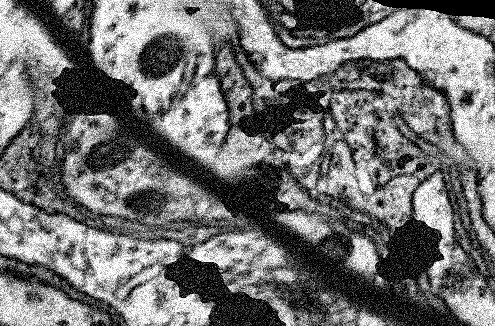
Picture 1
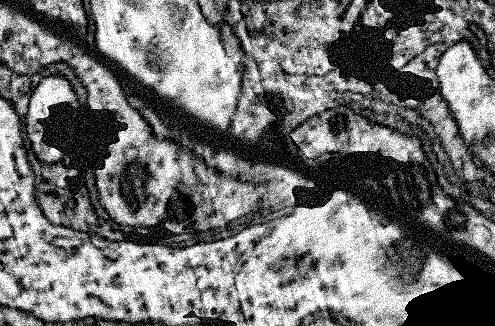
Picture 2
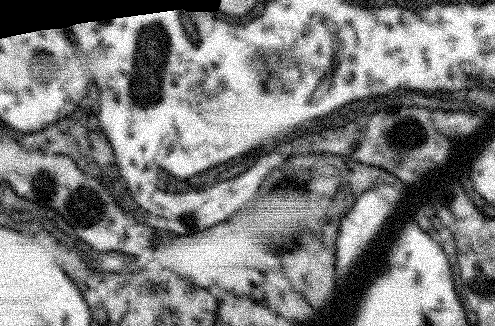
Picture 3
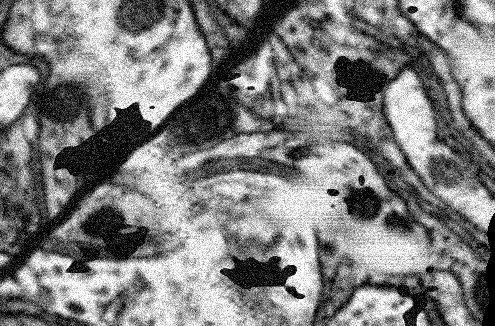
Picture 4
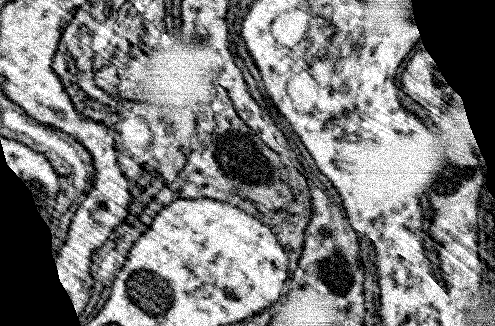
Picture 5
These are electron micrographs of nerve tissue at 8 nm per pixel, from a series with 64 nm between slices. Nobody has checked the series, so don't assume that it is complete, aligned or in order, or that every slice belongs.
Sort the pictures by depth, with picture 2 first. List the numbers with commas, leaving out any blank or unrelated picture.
2, 3, 5, 4, 1

